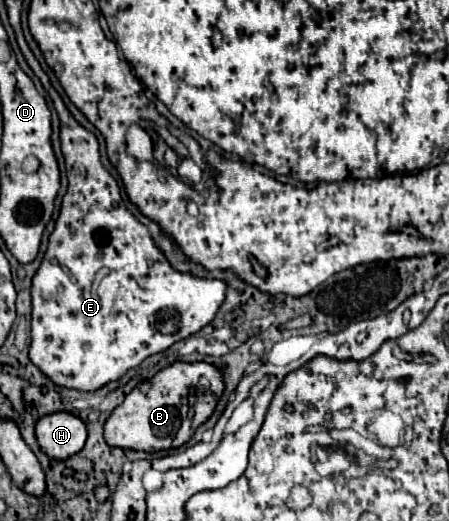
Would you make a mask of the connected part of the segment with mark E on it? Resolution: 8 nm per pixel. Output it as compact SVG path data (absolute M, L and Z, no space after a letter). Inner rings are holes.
M32 54L26 62L40 78L44 90L50 94L60 118L60 148L66 160L68 190L62 198L60 216L40 268L32 278L32 344L28 356L56 386L92 392L108 382L120 380L130 368L144 358L170 348L174 342L188 338L214 320L218 308L226 298L226 282L218 278L196 278L188 272L178 272L170 266L164 252L154 244L148 228L134 218L126 208L118 182L102 166L98 138L90 134L64 106L60 94L52 88L48 74L42 70ZM96 272L104 272L100 284L92 284Z

